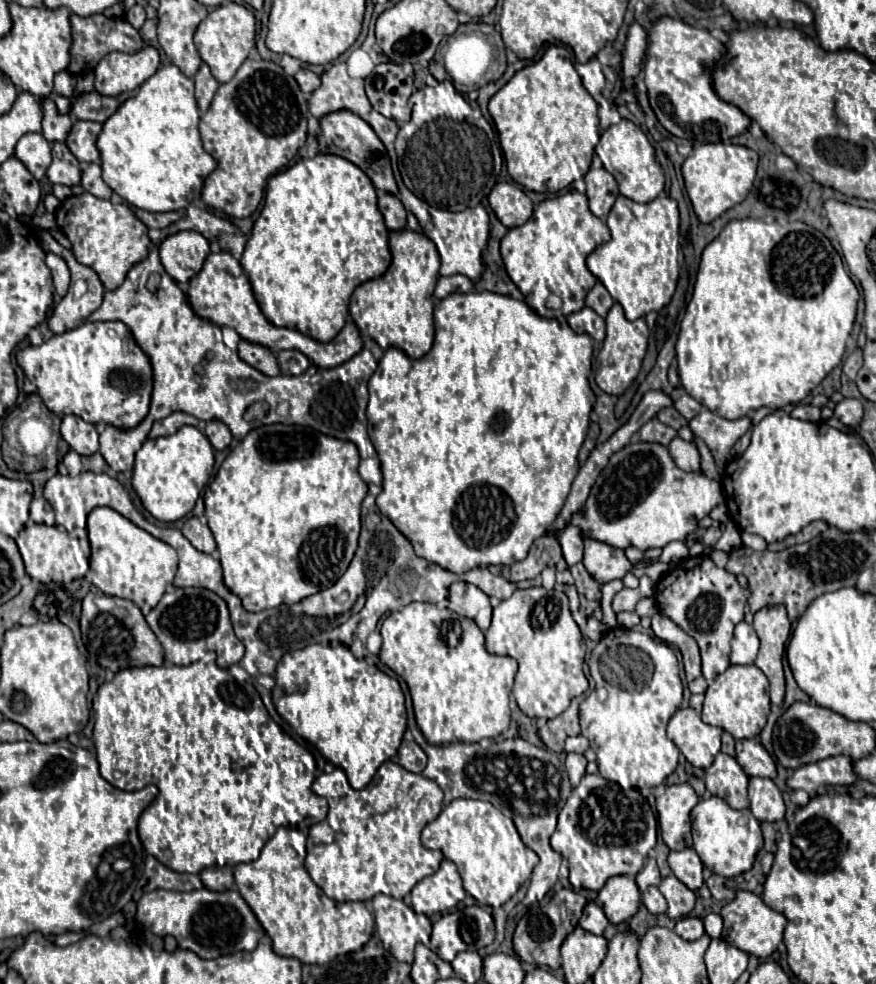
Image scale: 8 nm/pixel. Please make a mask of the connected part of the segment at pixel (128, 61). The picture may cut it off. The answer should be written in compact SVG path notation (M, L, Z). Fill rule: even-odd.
M142 48L138 54L110 52L96 66L94 88L104 96L120 96L140 88L156 70L160 68L160 58L156 48Z

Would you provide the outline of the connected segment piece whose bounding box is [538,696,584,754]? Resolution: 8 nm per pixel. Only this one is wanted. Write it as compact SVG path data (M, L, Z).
M584 696L574 698L572 704L568 706L568 710L564 710L560 716L544 722L538 730L538 736L542 738L542 742L546 744L548 750L560 754L564 750L564 740L568 736L580 734L580 724L578 724L578 704L582 702Z

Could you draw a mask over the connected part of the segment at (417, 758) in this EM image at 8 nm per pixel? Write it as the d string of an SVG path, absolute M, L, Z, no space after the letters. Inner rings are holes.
M404 740L398 750L398 764L404 766L408 772L420 774L426 766L426 754L414 740Z

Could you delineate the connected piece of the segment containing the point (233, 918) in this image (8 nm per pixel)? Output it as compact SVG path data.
M206 888L192 892L152 890L140 898L136 920L142 928L152 930L158 936L174 936L180 948L194 950L206 960L222 954L254 950L258 940L264 936L264 928L258 918L234 888L226 892L212 892Z

